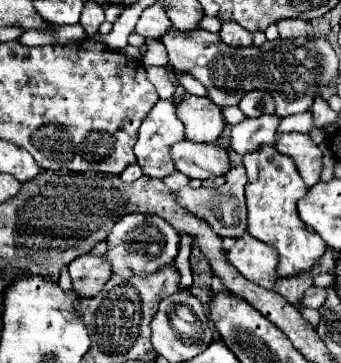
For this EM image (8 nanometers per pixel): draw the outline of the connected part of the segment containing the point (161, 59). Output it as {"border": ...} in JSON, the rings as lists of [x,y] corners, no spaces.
{"border":[[[148,40],[146,42],[146,56],[144,56],[144,66],[164,66],[164,62],[168,62],[168,54],[162,42],[156,40]]]}

